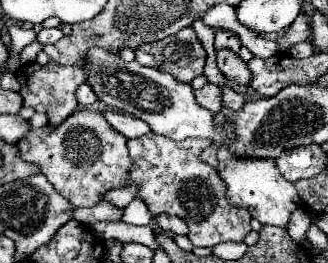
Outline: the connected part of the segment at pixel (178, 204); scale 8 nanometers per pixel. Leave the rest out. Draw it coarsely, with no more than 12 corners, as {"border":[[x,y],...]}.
{"border":[[201,138],[127,142],[151,214],[179,216],[195,246],[241,242],[251,214],[199,160]]}

